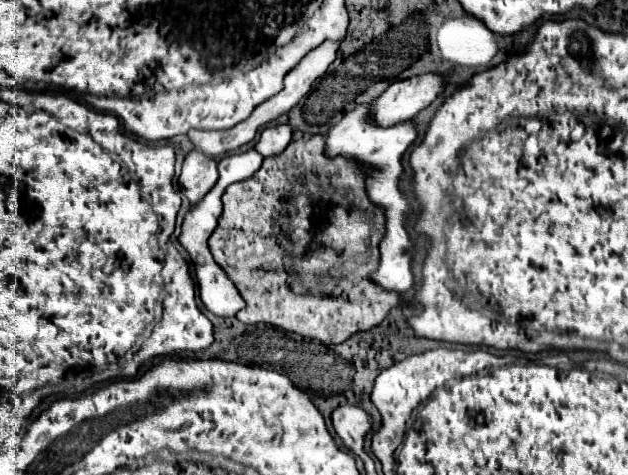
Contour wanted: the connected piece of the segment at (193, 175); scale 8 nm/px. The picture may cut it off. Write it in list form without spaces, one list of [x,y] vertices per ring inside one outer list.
[[[191,150],[183,162],[183,172],[179,176],[179,184],[183,194],[197,204],[217,182],[217,162],[199,150]]]

